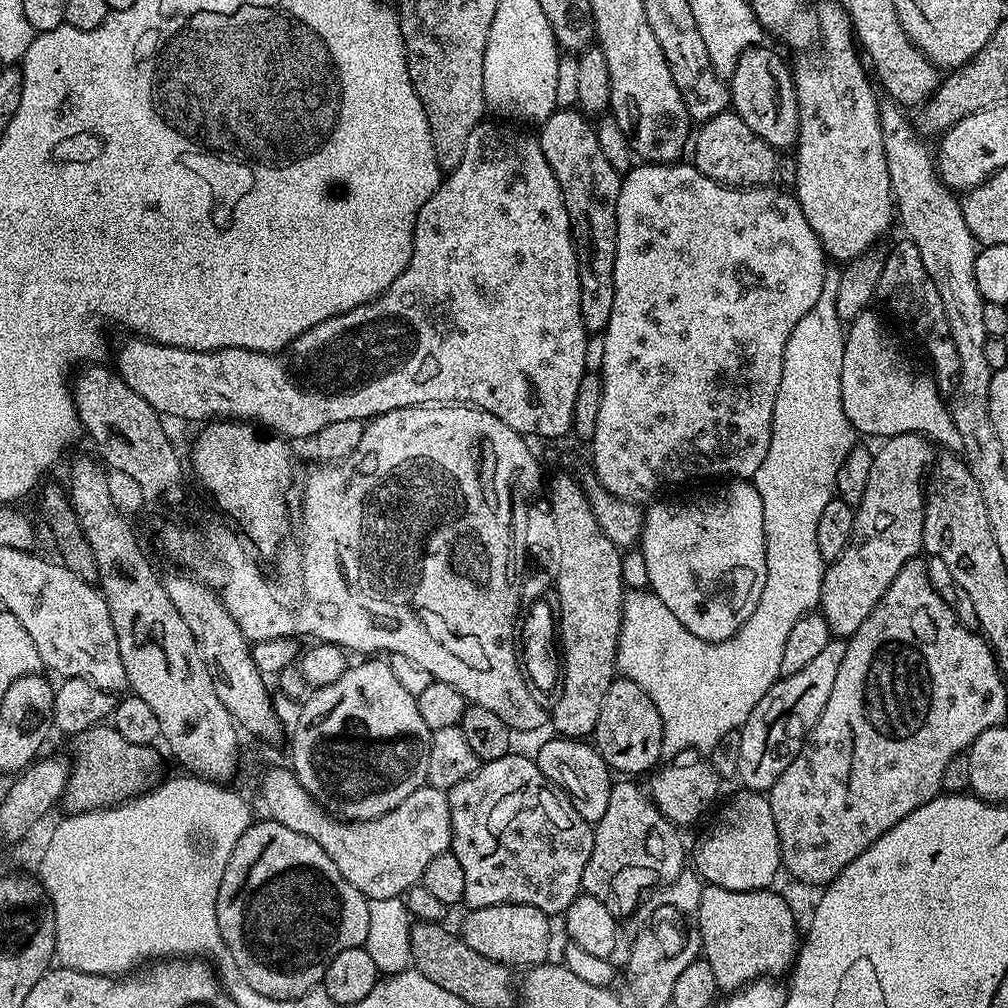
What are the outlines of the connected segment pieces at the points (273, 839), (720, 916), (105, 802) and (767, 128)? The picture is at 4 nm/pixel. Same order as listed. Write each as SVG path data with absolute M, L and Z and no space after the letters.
M257 819L249 826L246 834L242 834L242 838L238 838L238 842L230 854L230 862L222 874L222 882L216 899L218 930L224 940L227 955L229 957L232 955L233 961L231 960L231 963L234 965L239 979L244 980L250 986L250 990L275 1000L297 1000L299 996L304 996L313 991L323 981L328 964L334 958L338 958L338 954L342 954L342 950L365 947L367 930L370 925L369 899L354 886L350 886L350 882L346 882L346 878L342 878L338 866L334 866L334 862L330 862L326 850L322 850L322 846L318 846L318 842L306 838L306 834L294 834L294 830L286 830L286 826L282 826L274 819L263 819Z
M708 884L696 907L703 959L714 970L714 982L721 993L740 991L745 984L761 978L780 978L796 963L802 943L792 908L775 890L739 892Z
M101 722L85 732L75 733L70 755L68 784L62 797L63 811L96 812L99 808L115 808L117 804L127 804L152 791L161 783L160 756L150 744L126 742L118 730Z
M764 47L747 48L737 59L737 65L734 66L730 79L730 108L738 118L742 118L742 122L746 122L746 126L750 126L750 130L754 130L754 134L758 134L758 138L765 140L771 148L792 150L796 147L800 125L796 105L796 85L792 82L789 65L784 65L784 60L778 53Z

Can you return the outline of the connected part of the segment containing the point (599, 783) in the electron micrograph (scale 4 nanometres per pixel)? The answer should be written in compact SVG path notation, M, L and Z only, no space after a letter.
M552 738L556 740L548 740L540 749L534 753L536 764L542 770L544 777L552 784L556 785L561 792L565 792L570 798L570 802L574 806L574 810L578 810L578 814L588 824L595 825L602 818L602 814L606 814L606 806L610 803L610 790L614 783L613 773L608 767L608 763L600 757L600 753L596 751L591 743L585 742L580 738Z

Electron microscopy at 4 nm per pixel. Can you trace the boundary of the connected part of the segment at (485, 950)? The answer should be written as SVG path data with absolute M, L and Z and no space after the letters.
M499 904L474 908L464 920L462 939L470 950L478 950L486 958L505 966L524 964L535 966L549 959L548 947L552 944L552 924L549 913L529 904Z

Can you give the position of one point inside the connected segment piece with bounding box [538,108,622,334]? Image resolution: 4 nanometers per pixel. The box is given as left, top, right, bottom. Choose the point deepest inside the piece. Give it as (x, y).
(589, 185)

